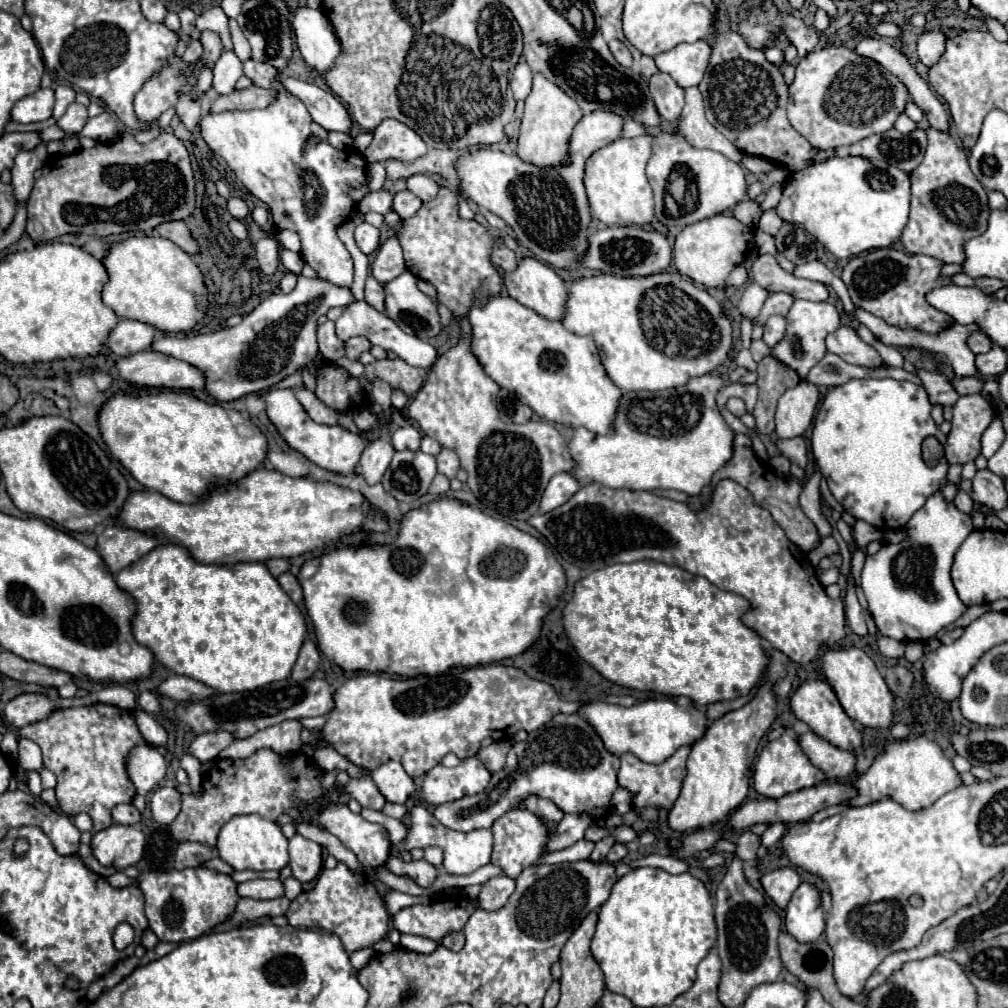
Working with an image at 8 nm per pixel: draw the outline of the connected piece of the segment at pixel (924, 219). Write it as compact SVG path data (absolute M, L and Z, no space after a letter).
M928 139L924 161L910 173L912 207L910 221L902 233L902 243L908 253L922 253L942 263L962 265L966 261L964 243L978 237L988 227L990 205L988 193L976 181L968 167L962 147L942 147L944 139Z

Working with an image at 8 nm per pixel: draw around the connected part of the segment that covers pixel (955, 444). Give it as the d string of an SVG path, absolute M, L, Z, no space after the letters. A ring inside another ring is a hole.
M964 395L954 405L952 431L948 433L948 463L970 463L980 455L982 433L996 415L990 401L982 395Z

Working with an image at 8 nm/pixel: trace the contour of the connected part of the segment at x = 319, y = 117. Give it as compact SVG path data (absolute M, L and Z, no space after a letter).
M280 75L280 79L288 87L288 91L306 105L310 117L318 125L322 125L328 131L340 131L340 133L350 131L350 127L352 127L350 115L348 115L346 107L330 91L324 91L318 85L298 81L292 77L284 77L284 75Z

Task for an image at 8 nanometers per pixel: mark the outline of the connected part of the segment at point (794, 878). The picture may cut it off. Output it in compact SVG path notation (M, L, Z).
M776 869L770 871L766 875L762 875L760 879L764 891L768 893L768 897L776 903L778 909L784 909L792 897L792 893L798 889L798 885L802 883L800 875L796 873L796 869Z

